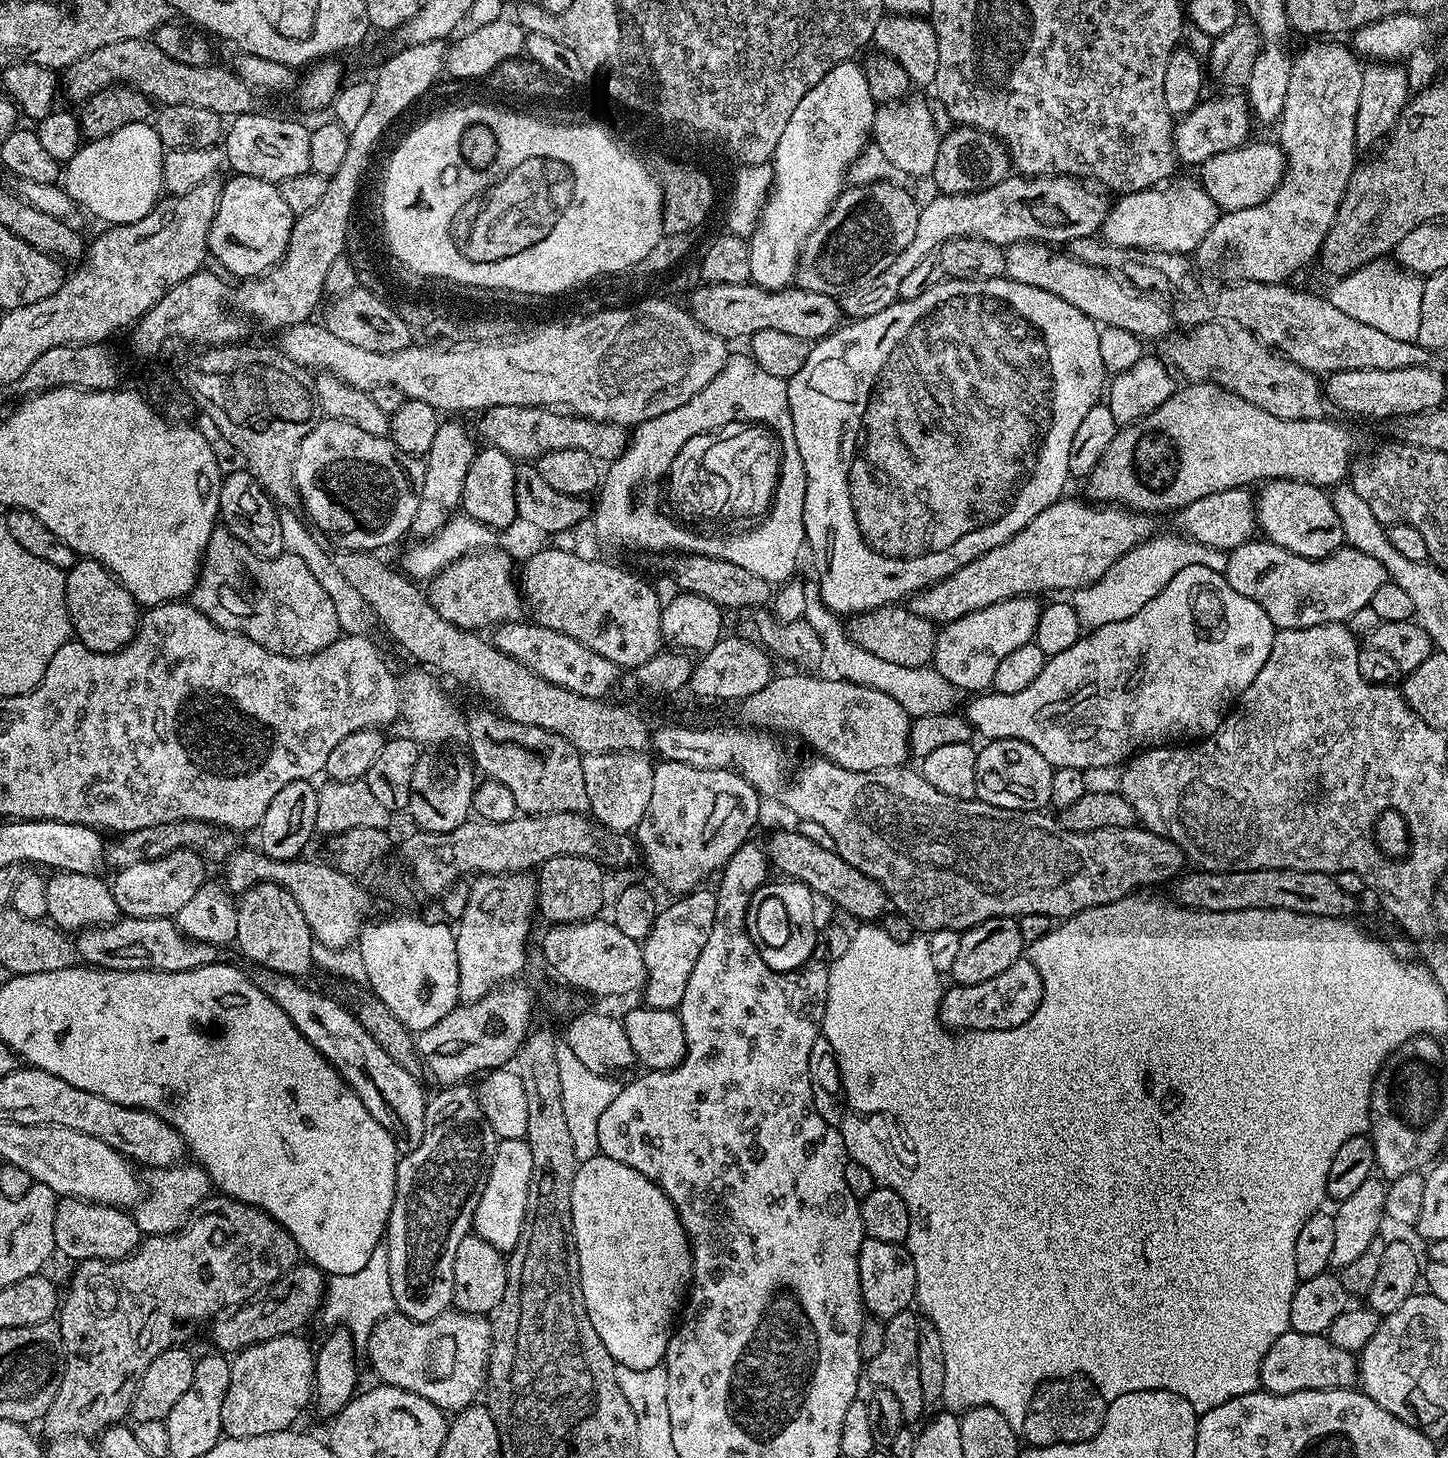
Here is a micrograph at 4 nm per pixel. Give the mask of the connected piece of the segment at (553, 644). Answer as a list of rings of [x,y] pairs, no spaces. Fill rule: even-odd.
[[[513,622],[499,625],[491,633],[491,643],[510,658],[522,662],[534,674],[546,678],[554,686],[562,686],[574,694],[582,694],[586,698],[603,700],[608,691],[620,680],[622,669],[619,664],[610,662],[610,658],[602,658],[590,646],[582,646],[578,638],[570,638],[570,634],[562,634],[558,630],[550,630],[535,622]]]

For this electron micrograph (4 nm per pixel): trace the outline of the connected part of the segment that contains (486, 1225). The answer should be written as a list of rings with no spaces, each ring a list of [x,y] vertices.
[[[499,1139],[488,1180],[484,1183],[478,1210],[472,1219],[472,1232],[481,1236],[490,1246],[505,1254],[516,1248],[525,1222],[526,1202],[529,1200],[530,1174],[533,1173],[533,1155],[527,1139]]]

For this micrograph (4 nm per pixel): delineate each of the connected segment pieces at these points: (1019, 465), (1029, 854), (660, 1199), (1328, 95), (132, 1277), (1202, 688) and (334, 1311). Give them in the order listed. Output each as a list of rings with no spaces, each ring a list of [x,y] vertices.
[[[1007,275],[989,280],[954,280],[951,278],[941,279],[940,283],[927,288],[918,298],[909,300],[897,299],[896,303],[886,306],[886,310],[878,310],[878,314],[870,314],[870,318],[853,320],[841,323],[840,327],[823,340],[817,340],[812,344],[810,358],[806,358],[806,366],[798,370],[790,381],[790,418],[794,422],[794,438],[798,442],[798,454],[802,454],[802,466],[806,474],[806,498],[804,499],[804,539],[807,551],[812,551],[812,556],[816,559],[816,572],[821,586],[821,598],[825,606],[830,611],[836,613],[840,618],[851,618],[858,612],[870,612],[874,608],[895,605],[905,598],[911,597],[913,592],[920,592],[923,588],[938,583],[942,578],[954,574],[966,562],[974,562],[982,554],[994,550],[994,546],[1002,546],[1022,526],[1026,526],[1046,506],[1050,506],[1054,501],[1061,499],[1065,495],[1064,487],[1070,483],[1068,467],[1070,466],[1070,442],[1074,442],[1074,433],[1078,430],[1078,425],[1082,423],[1086,410],[1094,406],[1101,399],[1106,388],[1106,373],[1102,366],[1102,353],[1098,351],[1098,338],[1100,328],[1095,320],[1090,319],[1082,310],[1070,306],[1058,294],[1050,294],[1050,290],[1042,290],[1034,286],[1026,286],[1017,280],[1009,280]]]
[[[816,758],[813,764],[808,764],[804,768],[804,773],[797,778],[796,784],[792,784],[784,792],[784,804],[790,811],[796,815],[796,818],[800,820],[813,820],[822,825],[823,828],[829,832],[834,838],[834,846],[836,852],[846,862],[850,862],[850,866],[854,866],[858,870],[862,870],[862,874],[866,874],[870,878],[874,878],[874,882],[878,882],[883,886],[884,891],[888,893],[888,899],[891,907],[895,909],[899,915],[905,916],[913,926],[917,929],[923,930],[925,933],[937,932],[938,930],[954,930],[958,933],[963,933],[969,928],[978,926],[982,922],[986,922],[990,918],[998,918],[999,916],[1015,916],[1017,918],[1025,916],[1026,914],[1046,914],[1053,918],[1067,918],[1074,916],[1078,912],[1085,912],[1087,908],[1096,908],[1099,904],[1112,904],[1115,900],[1123,900],[1125,896],[1130,896],[1139,893],[1141,890],[1148,890],[1151,884],[1160,884],[1163,880],[1171,881],[1173,878],[1179,877],[1181,873],[1185,871],[1186,857],[1184,852],[1179,848],[1173,840],[1168,839],[1167,836],[1159,836],[1153,832],[1149,832],[1147,828],[1143,826],[1133,826],[1131,828],[1107,828],[1106,830],[1094,830],[1093,832],[1067,832],[1064,828],[1060,827],[1059,823],[1055,819],[1052,820],[1043,811],[1039,812],[1015,812],[1014,810],[1006,810],[1005,808],[999,808],[998,806],[990,806],[986,802],[981,800],[959,800],[958,798],[950,798],[946,794],[942,794],[938,790],[934,790],[934,786],[930,786],[930,782],[926,782],[926,778],[921,776],[919,771],[908,769],[908,766],[901,766],[899,768],[882,768],[879,772],[851,772],[845,768],[839,768],[837,764],[832,764],[829,760],[823,758]]]
[[[603,1154],[579,1161],[570,1202],[582,1298],[590,1322],[594,1330],[598,1330],[598,1338],[602,1338],[602,1346],[606,1346],[617,1364],[627,1368],[657,1367],[664,1359],[674,1321],[692,1283],[692,1245],[675,1206],[654,1181],[646,1178],[646,1174]]]
[[[1312,42],[1309,48],[1304,48],[1299,53],[1295,53],[1292,61],[1292,69],[1290,70],[1290,83],[1286,89],[1286,102],[1284,103],[1284,112],[1279,118],[1278,129],[1280,128],[1280,137],[1278,143],[1282,151],[1284,151],[1287,160],[1287,168],[1284,177],[1281,178],[1280,185],[1272,194],[1260,205],[1250,206],[1248,209],[1238,209],[1236,211],[1225,211],[1220,214],[1217,221],[1214,222],[1213,228],[1206,238],[1203,238],[1201,244],[1197,246],[1194,253],[1194,264],[1197,269],[1200,268],[1204,272],[1209,272],[1212,276],[1217,276],[1222,282],[1237,282],[1243,280],[1253,280],[1254,282],[1276,283],[1287,281],[1287,276],[1295,274],[1299,268],[1304,268],[1308,263],[1315,261],[1320,254],[1320,248],[1324,245],[1326,234],[1330,230],[1330,226],[1336,217],[1338,206],[1344,197],[1346,186],[1352,177],[1352,171],[1358,163],[1358,151],[1355,144],[1355,118],[1358,113],[1359,98],[1361,97],[1362,78],[1364,68],[1358,59],[1356,52],[1346,43],[1344,44],[1316,44],[1320,42]]]
[[[212,1198],[205,1200],[188,1217],[188,1223],[183,1228],[174,1232],[166,1232],[163,1236],[148,1236],[141,1239],[139,1248],[131,1256],[121,1260],[81,1260],[75,1265],[76,1273],[73,1274],[72,1281],[68,1284],[68,1293],[66,1291],[63,1293],[62,1303],[58,1309],[58,1323],[64,1343],[64,1373],[60,1379],[58,1394],[54,1394],[54,1402],[50,1402],[50,1410],[42,1421],[42,1427],[49,1432],[49,1437],[59,1438],[65,1434],[79,1434],[92,1438],[103,1432],[105,1428],[111,1428],[112,1425],[121,1423],[131,1413],[132,1399],[142,1374],[146,1374],[146,1366],[150,1366],[150,1362],[154,1362],[154,1358],[158,1358],[158,1354],[162,1354],[162,1350],[188,1342],[184,1340],[190,1339],[195,1334],[199,1324],[207,1325],[213,1318],[219,1317],[222,1310],[229,1306],[239,1306],[249,1298],[259,1297],[261,1293],[272,1287],[272,1283],[277,1278],[287,1274],[298,1263],[298,1249],[294,1238],[278,1221],[270,1218],[270,1214],[266,1214],[260,1208],[242,1204],[239,1200],[231,1198],[220,1198],[217,1204],[214,1200]]]
[[[1186,566],[1186,570],[1178,570],[1178,574],[1174,574],[1174,578],[1166,582],[1162,594],[1158,594],[1158,598],[1150,598],[1150,602],[1146,602],[1146,606],[1142,606],[1138,614],[1122,622],[1110,622],[1110,626],[1093,628],[1087,634],[1081,635],[1080,639],[1074,642],[1074,646],[1070,646],[1070,650],[1062,650],[1062,654],[1047,657],[1042,674],[1038,674],[1038,678],[1034,678],[1034,682],[1030,682],[1026,690],[1018,690],[1018,694],[1002,694],[995,690],[988,690],[983,694],[973,695],[969,699],[972,701],[968,704],[966,715],[977,737],[984,736],[985,741],[1021,740],[1026,742],[1034,746],[1034,750],[1038,750],[1038,754],[1042,754],[1042,758],[1046,758],[1046,762],[1052,765],[1053,769],[1085,770],[1120,766],[1129,758],[1150,748],[1180,746],[1185,742],[1192,742],[1188,740],[1199,742],[1214,735],[1223,724],[1224,717],[1239,701],[1240,695],[1250,686],[1250,682],[1258,678],[1258,670],[1266,666],[1266,658],[1270,658],[1270,650],[1274,646],[1277,631],[1276,625],[1270,622],[1266,610],[1262,610],[1258,602],[1246,598],[1246,594],[1238,594],[1238,590],[1230,586],[1223,572],[1206,570],[1206,566]]]
[[[377,1254],[370,1258],[370,1262],[366,1262],[366,1266],[362,1266],[362,1270],[358,1270],[358,1274],[333,1276],[327,1281],[322,1317],[328,1326],[346,1327],[355,1341],[364,1342],[383,1316],[392,1315],[395,1306],[394,1294],[390,1290],[388,1257]]]

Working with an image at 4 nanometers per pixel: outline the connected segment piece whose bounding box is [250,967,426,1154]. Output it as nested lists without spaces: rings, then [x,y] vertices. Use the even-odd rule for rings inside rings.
[[[257,967],[250,979],[294,1022],[296,1029],[336,1067],[344,1081],[358,1094],[366,1110],[392,1135],[397,1153],[413,1152],[424,1133],[426,1095],[417,1077],[410,1075],[362,1026],[355,1013],[312,988],[307,988],[297,977],[287,976],[272,969]]]

